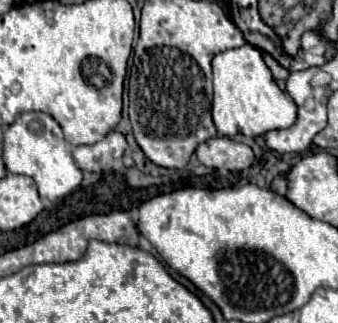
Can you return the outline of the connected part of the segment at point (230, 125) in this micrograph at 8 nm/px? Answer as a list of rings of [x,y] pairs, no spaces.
[[[244,44],[242,48],[226,50],[214,56],[214,102],[212,118],[220,136],[234,138],[236,134],[244,136],[264,136],[270,130],[290,128],[298,118],[298,106],[294,100],[278,88],[270,68],[262,60],[262,52],[256,46]]]

